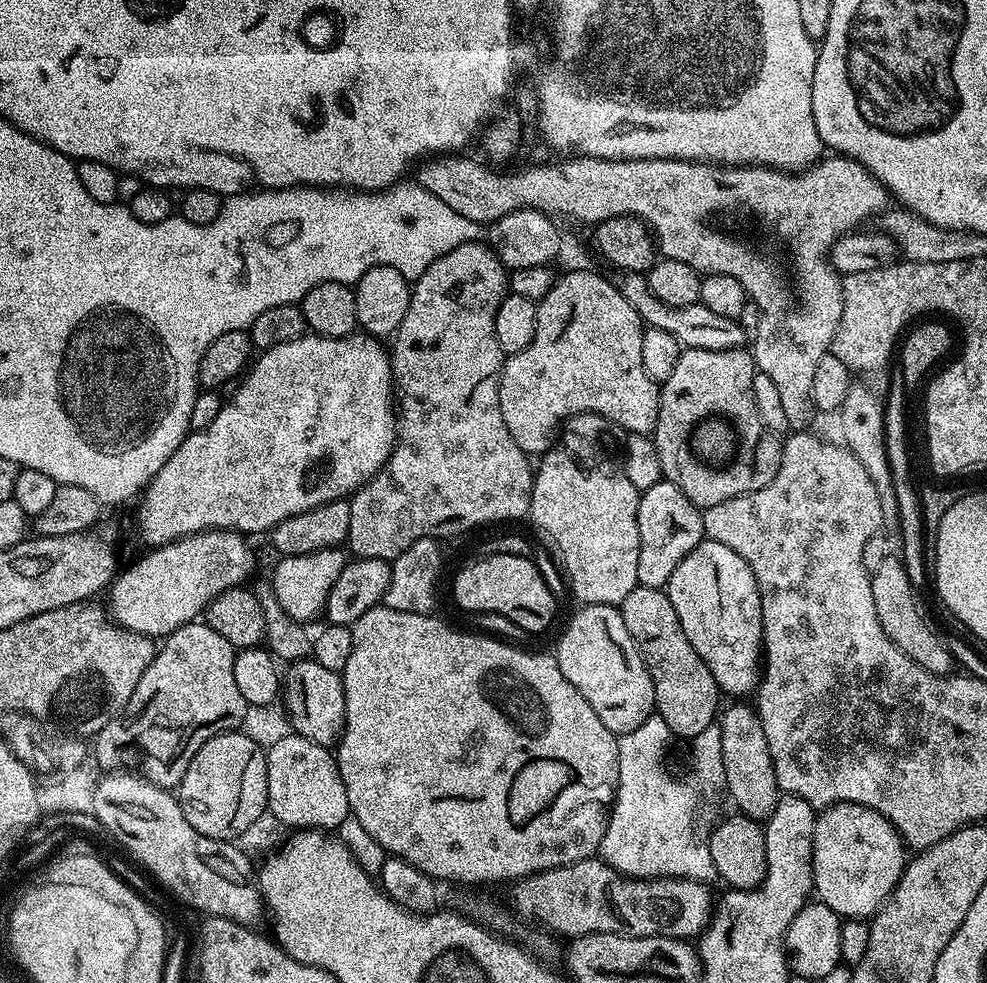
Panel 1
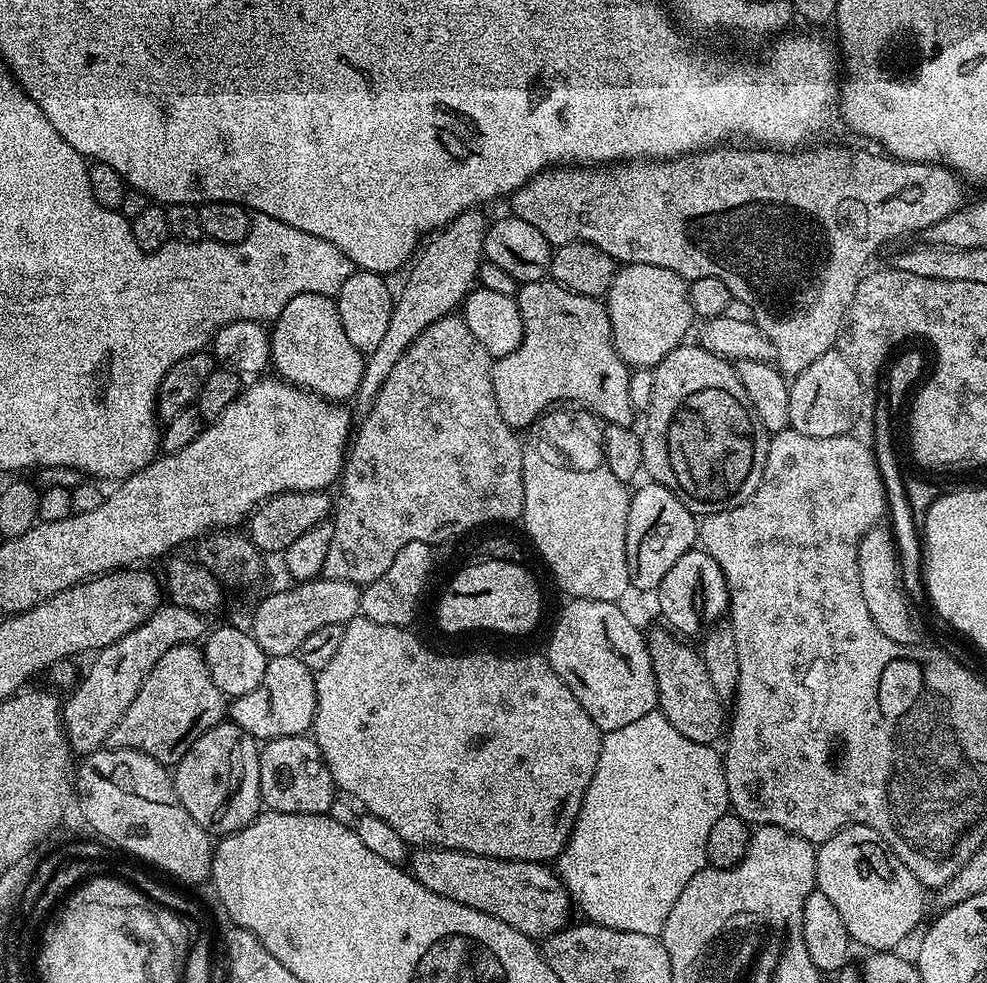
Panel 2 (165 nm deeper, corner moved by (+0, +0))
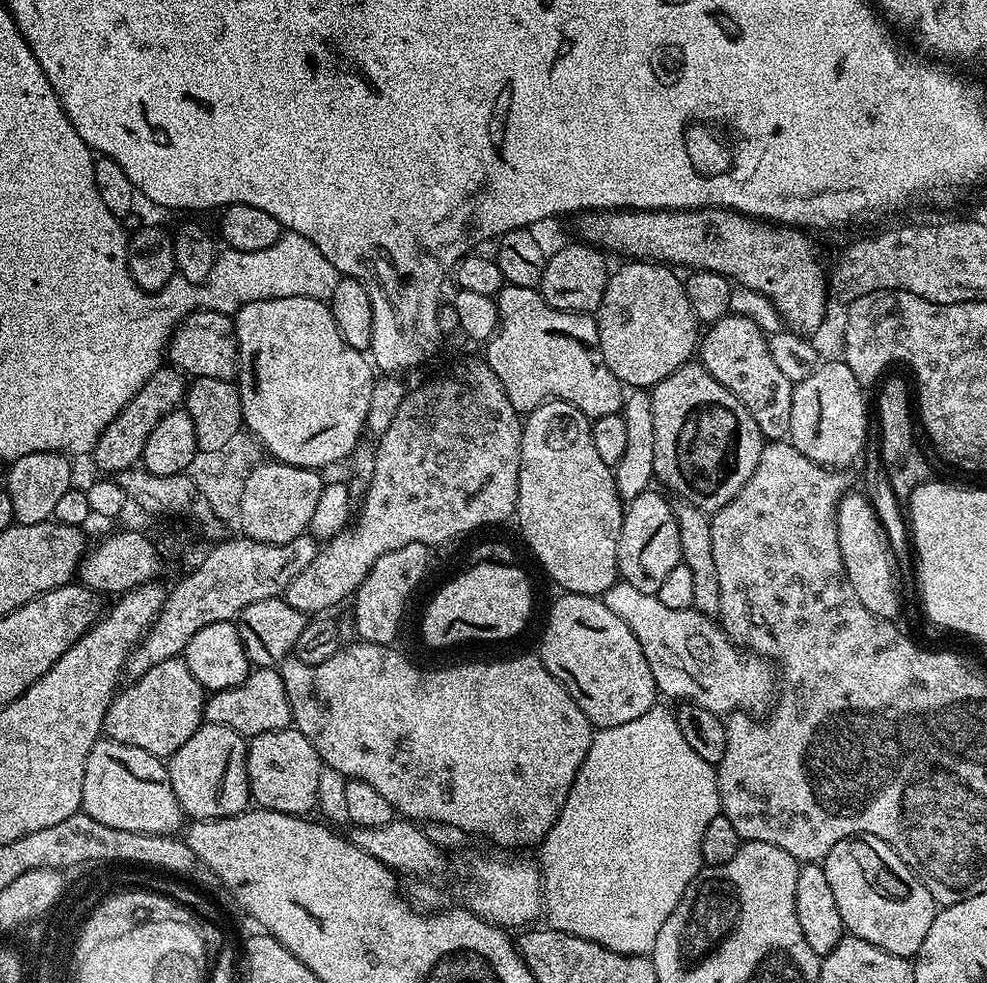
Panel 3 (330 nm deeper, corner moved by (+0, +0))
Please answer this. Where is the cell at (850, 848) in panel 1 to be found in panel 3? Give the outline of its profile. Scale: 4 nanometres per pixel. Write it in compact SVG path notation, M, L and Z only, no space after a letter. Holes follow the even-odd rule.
M851 836L849 840L838 842L838 846L829 850L822 867L826 879L830 881L834 902L838 902L838 914L842 914L844 927L851 935L895 956L915 957L922 946L922 938L926 938L926 930L930 930L930 922L934 922L938 905L930 890L926 890L924 883L912 873L906 862L902 862L902 858L898 858L889 844L873 836Z

